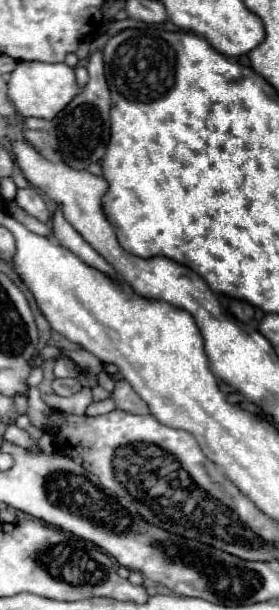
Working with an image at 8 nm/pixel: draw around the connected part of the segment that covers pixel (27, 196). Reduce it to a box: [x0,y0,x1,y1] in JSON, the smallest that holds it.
[16,188,50,222]

